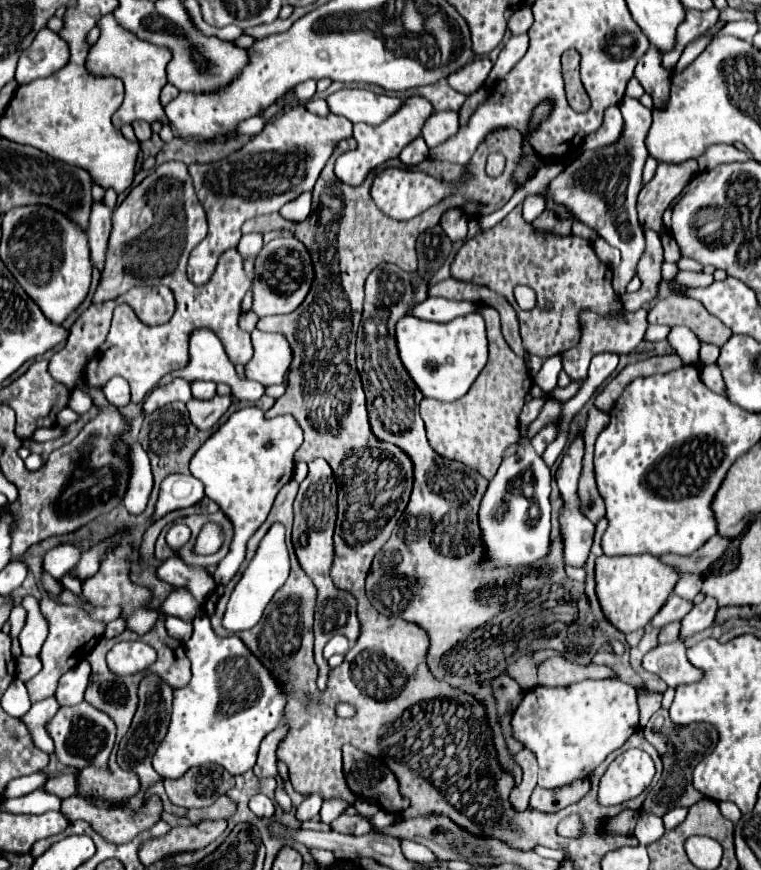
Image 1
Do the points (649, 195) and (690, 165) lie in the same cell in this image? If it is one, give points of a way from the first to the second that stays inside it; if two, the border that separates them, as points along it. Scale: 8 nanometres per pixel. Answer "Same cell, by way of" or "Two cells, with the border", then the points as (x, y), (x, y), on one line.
Same cell, by way of (652, 190)

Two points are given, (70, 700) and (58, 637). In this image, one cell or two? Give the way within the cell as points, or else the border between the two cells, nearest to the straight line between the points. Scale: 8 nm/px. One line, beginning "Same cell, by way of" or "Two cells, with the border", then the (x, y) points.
Two cells, with the border (55, 695), (55, 689), (57, 689), (61, 677), (66, 675), (66, 672), (69, 672), (82, 660), (87, 659)

